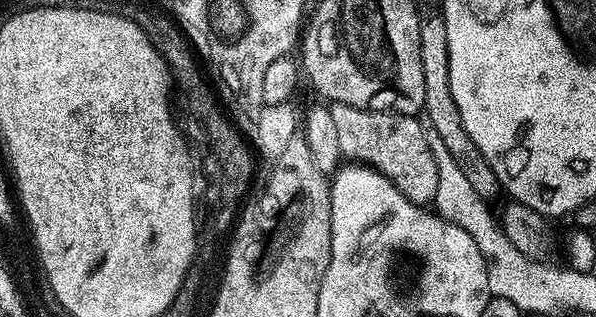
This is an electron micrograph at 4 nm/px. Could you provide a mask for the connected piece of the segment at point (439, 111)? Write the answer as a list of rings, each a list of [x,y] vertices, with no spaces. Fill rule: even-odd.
[[[425,17],[420,23],[420,56],[422,58],[422,80],[426,80],[426,100],[424,101],[423,117],[427,125],[438,132],[442,144],[450,148],[454,160],[458,160],[458,168],[474,188],[478,196],[492,200],[500,190],[500,181],[494,176],[494,170],[478,152],[478,148],[470,136],[466,136],[466,128],[462,128],[462,118],[458,116],[458,106],[454,104],[454,96],[450,96],[450,54],[446,48],[446,24],[443,17]]]

